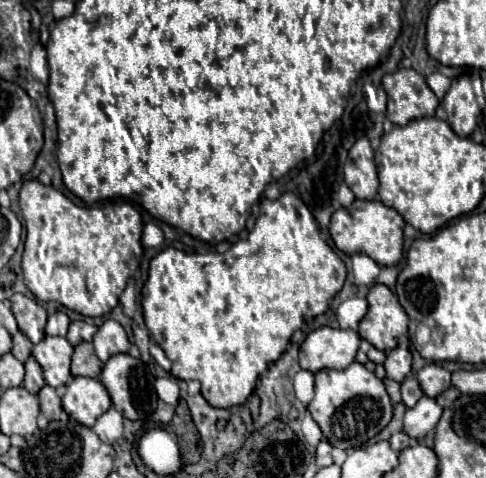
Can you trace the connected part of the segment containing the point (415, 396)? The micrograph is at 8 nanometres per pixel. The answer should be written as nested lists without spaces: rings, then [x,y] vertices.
[[[408,374],[408,378],[404,378],[404,382],[400,386],[402,386],[400,388],[402,390],[402,402],[406,404],[406,408],[412,408],[424,396],[416,376],[412,376],[412,374]]]

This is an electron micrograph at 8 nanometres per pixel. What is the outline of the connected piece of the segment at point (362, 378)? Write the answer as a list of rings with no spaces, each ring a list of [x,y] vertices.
[[[352,362],[344,370],[324,368],[316,372],[316,394],[308,404],[308,412],[318,422],[324,438],[336,448],[360,448],[372,440],[392,418],[392,402],[380,378],[368,372],[360,362]]]

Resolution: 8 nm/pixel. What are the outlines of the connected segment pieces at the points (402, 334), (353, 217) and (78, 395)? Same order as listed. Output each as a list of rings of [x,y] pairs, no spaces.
[[[376,284],[370,288],[366,300],[368,312],[358,324],[360,338],[382,352],[388,352],[400,342],[406,342],[408,316],[402,310],[398,298],[390,292],[390,288],[384,284]]]
[[[354,200],[350,206],[342,206],[332,214],[330,234],[338,250],[346,254],[364,252],[380,266],[394,266],[402,258],[402,236],[404,218],[390,206],[384,206],[380,200]]]
[[[76,376],[62,396],[64,410],[84,426],[92,426],[98,416],[102,416],[110,406],[110,394],[96,378]]]

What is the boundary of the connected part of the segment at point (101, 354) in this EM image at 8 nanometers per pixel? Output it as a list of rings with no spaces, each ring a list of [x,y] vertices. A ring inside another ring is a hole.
[[[106,320],[94,334],[94,348],[96,348],[96,356],[102,362],[106,362],[114,354],[128,352],[130,340],[124,328],[116,320]]]

